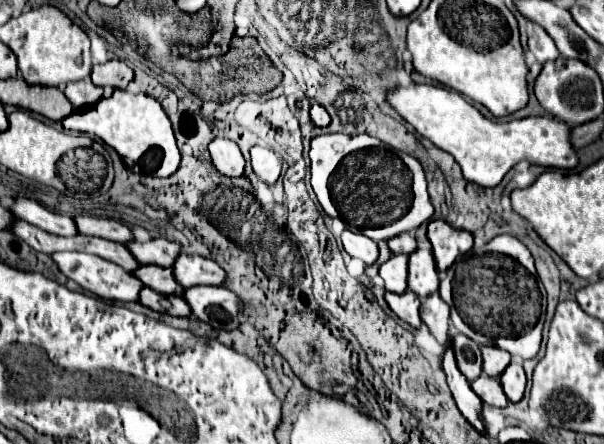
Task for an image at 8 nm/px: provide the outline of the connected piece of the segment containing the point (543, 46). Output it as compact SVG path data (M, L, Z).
M534 26L534 34L528 38L528 48L540 64L560 56L560 52L554 48L554 40L546 34L546 30L542 30L542 26Z

